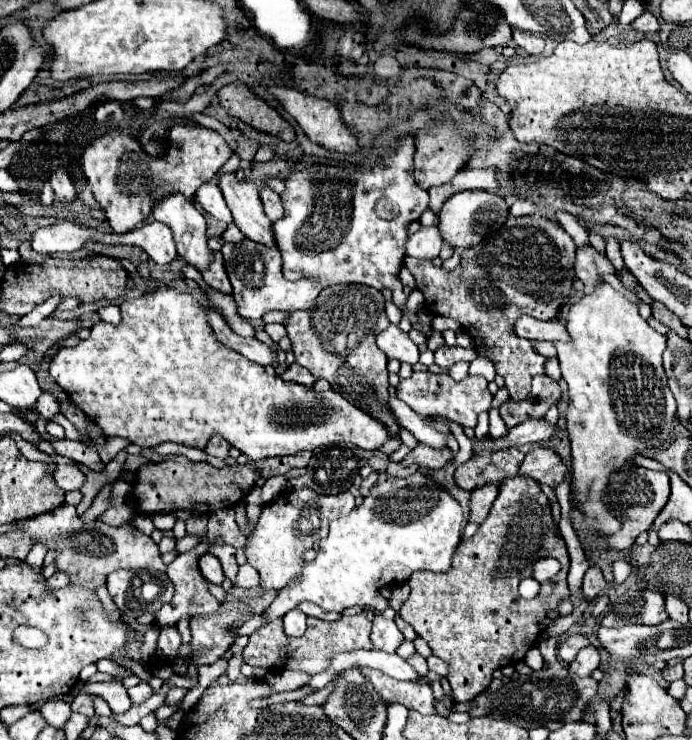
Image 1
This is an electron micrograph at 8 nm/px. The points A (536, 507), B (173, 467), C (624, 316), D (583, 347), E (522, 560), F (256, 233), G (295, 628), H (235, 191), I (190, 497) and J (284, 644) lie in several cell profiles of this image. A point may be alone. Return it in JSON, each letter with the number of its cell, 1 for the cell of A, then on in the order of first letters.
{"A":1,"B":2,"C":3,"D":3,"E":1,"F":4,"G":5,"H":4,"I":2,"J":6}

